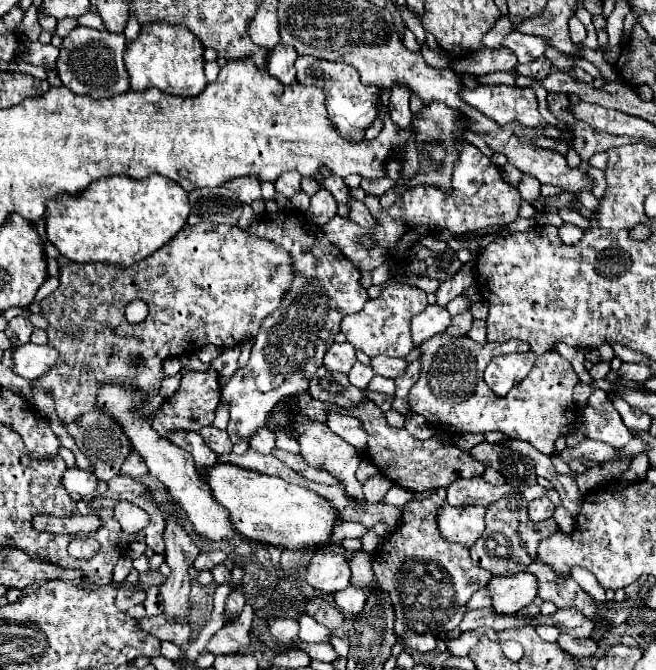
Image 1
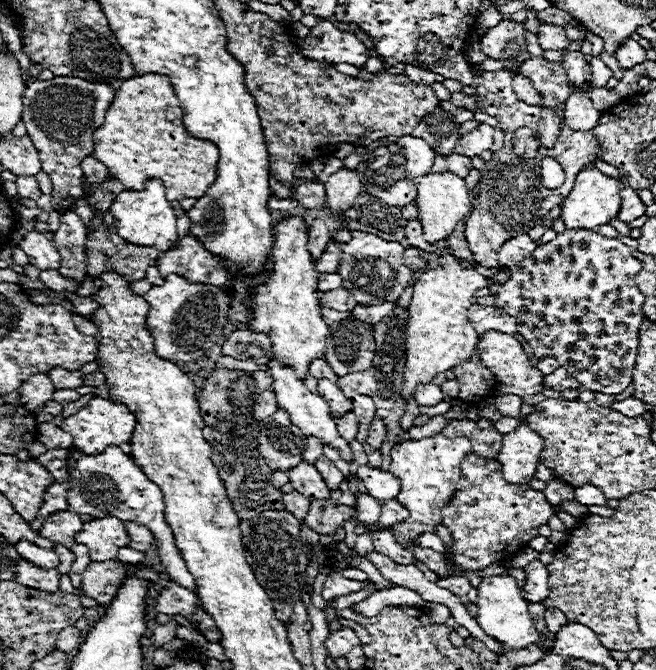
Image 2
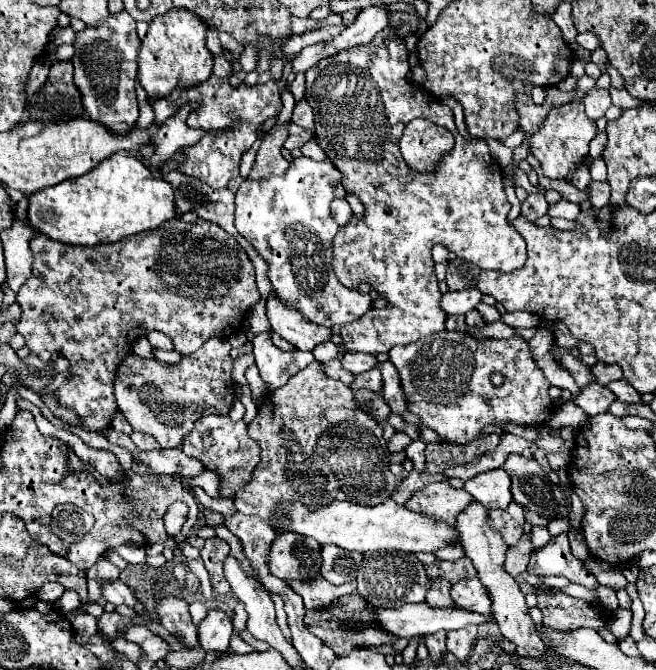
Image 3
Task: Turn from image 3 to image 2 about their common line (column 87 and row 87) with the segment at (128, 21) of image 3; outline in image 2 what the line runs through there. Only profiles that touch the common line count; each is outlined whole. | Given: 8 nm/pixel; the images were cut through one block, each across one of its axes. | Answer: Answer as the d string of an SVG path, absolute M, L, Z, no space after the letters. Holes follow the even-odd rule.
M56 76L52 80L34 80L24 90L24 96L22 96L22 102L24 102L22 122L24 122L26 132L30 134L30 138L34 138L34 146L38 148L42 170L52 180L52 204L54 204L54 210L60 212L60 214L72 210L76 200L84 194L82 180L80 180L82 178L80 162L82 162L84 156L92 154L92 150L94 150L92 134L98 130L98 126L102 126L112 98L114 98L114 88L112 86L92 84L92 82L86 82L82 78L72 78L72 76Z

